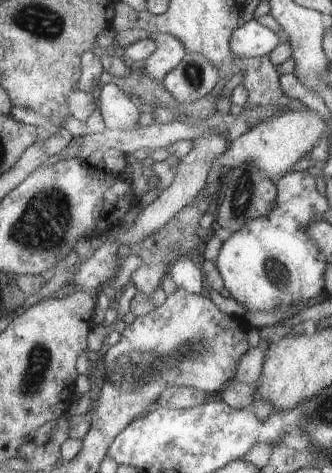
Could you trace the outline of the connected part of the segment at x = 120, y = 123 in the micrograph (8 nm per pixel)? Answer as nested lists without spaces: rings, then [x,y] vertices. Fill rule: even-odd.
[[[100,84],[97,108],[107,129],[124,131],[139,127],[137,120],[141,113],[133,98],[124,95],[115,85]]]

